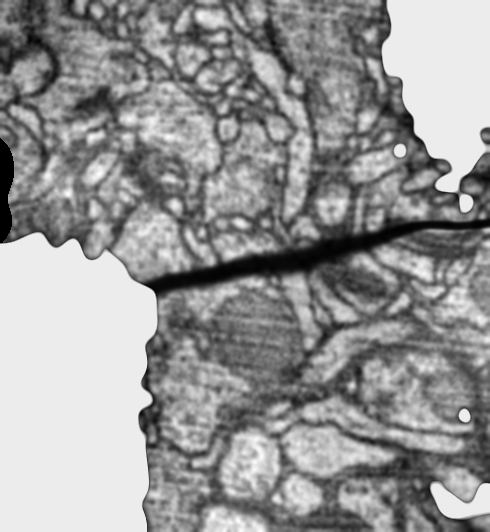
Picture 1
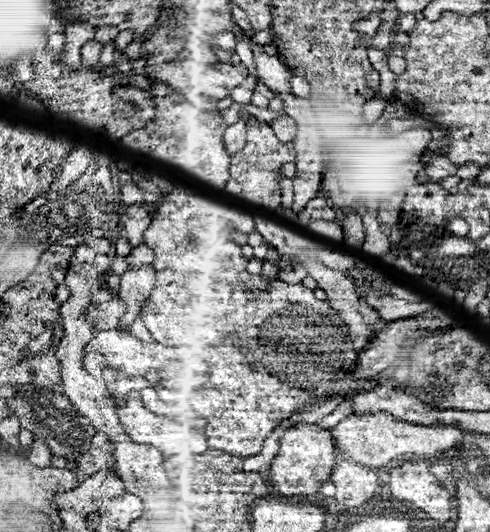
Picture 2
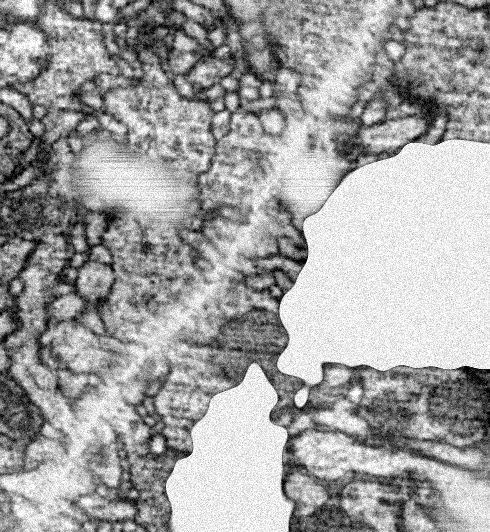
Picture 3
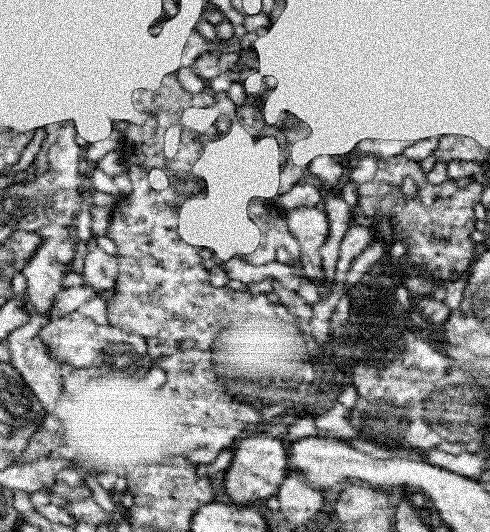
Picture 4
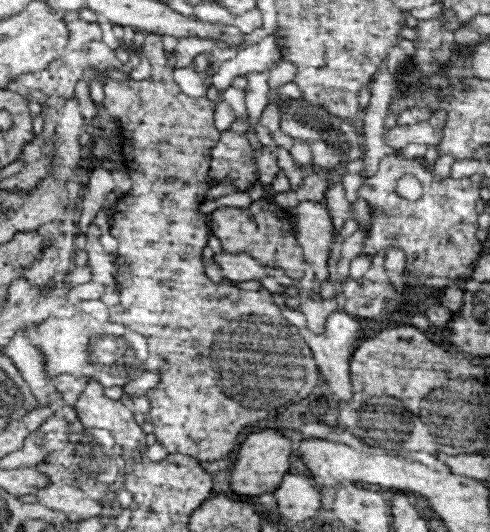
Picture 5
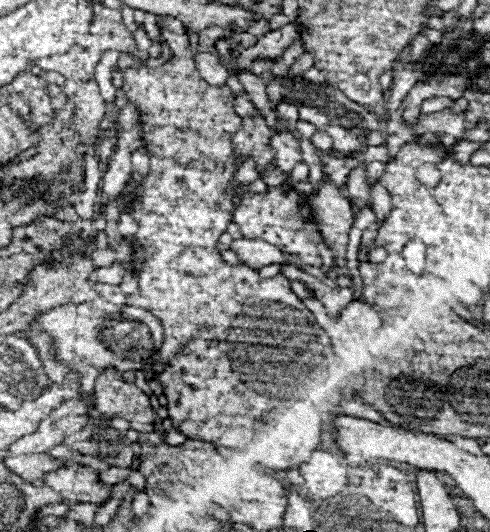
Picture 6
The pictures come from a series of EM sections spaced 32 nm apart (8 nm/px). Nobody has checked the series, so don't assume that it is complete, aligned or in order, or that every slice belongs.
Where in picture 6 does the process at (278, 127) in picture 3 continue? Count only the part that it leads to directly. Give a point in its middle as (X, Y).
(289, 111)

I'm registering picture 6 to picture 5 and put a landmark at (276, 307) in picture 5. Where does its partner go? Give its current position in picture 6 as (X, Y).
(294, 294)

